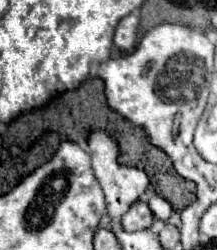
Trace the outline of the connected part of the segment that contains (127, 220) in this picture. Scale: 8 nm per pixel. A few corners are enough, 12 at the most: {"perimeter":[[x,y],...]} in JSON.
{"perimeter":[[135,202],[121,218],[125,232],[149,228],[153,214]]}

